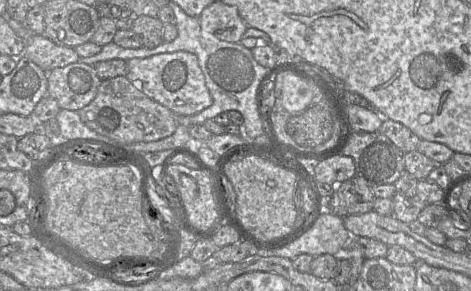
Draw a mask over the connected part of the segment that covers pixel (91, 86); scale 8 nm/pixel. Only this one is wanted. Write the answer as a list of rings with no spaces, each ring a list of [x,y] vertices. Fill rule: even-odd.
[[[76,62],[47,72],[47,95],[55,99],[61,109],[79,111],[96,96],[101,79],[94,66]]]

